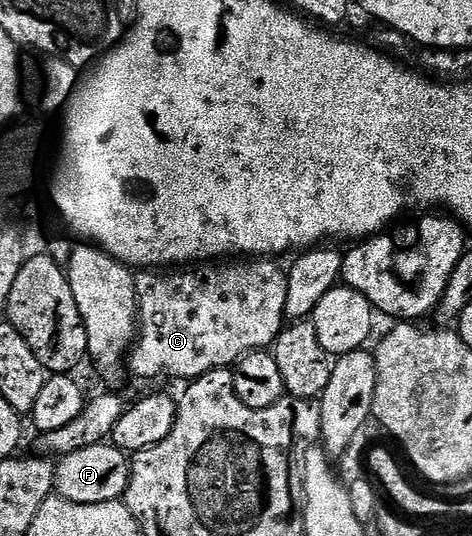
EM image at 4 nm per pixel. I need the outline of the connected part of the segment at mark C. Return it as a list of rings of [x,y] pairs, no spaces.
[[[241,259],[236,263],[205,263],[200,266],[201,273],[193,271],[165,271],[162,277],[153,277],[142,284],[139,289],[139,336],[127,354],[127,369],[137,377],[185,377],[196,379],[207,375],[216,369],[229,369],[236,366],[242,357],[249,353],[265,351],[276,341],[286,324],[285,308],[287,307],[287,273],[284,268],[277,266],[273,259]]]

